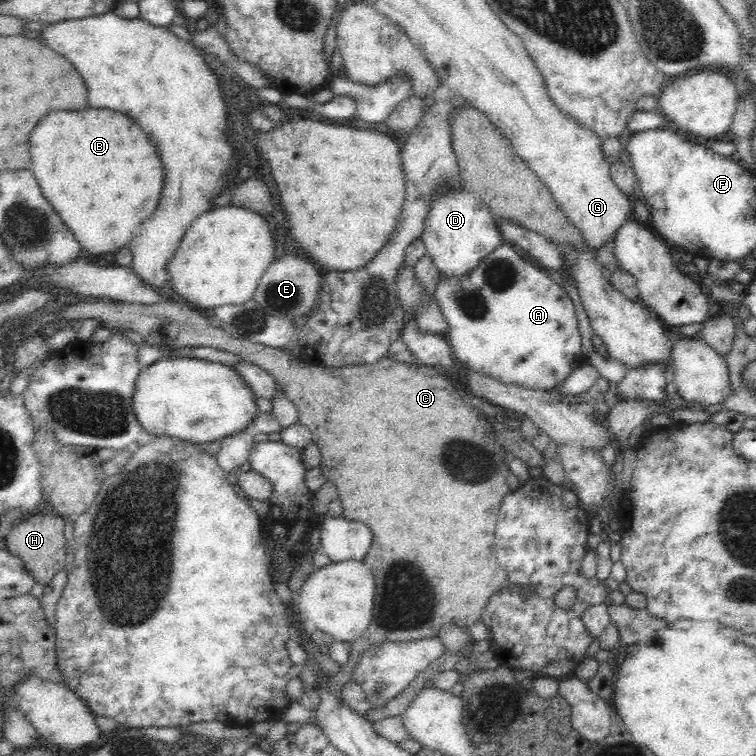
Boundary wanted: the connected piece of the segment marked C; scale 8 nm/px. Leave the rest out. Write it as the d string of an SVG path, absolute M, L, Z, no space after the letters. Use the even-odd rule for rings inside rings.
M98 299L86 304L78 302L66 307L57 316L58 319L60 317L68 320L94 318L111 331L138 332L144 343L156 350L212 346L232 352L240 360L256 364L270 374L276 381L277 388L295 404L297 421L310 430L313 442L319 448L319 470L323 472L326 482L332 480L330 484L336 486L337 499L344 508L343 518L364 522L372 530L372 542L364 557L364 564L370 566L375 582L372 620L362 636L351 643L348 661L330 680L332 689L340 691L352 681L356 662L374 644L436 637L443 624L454 623L468 628L479 619L482 606L493 594L512 588L504 570L500 570L496 556L490 556L494 554L494 526L496 518L499 518L500 506L504 498L512 492L508 485L508 474L511 470L506 461L507 452L504 445L496 440L492 430L488 431L486 428L487 424L481 420L483 415L460 395L460 390L456 389L454 382L439 367L422 363L410 364L386 356L374 364L351 365L340 369L308 365L290 350L270 348L250 339L232 336L206 319L202 311L172 299L149 306L118 303L109 299ZM450 442L452 460L448 460L448 472L438 472L438 466L444 468L444 462L436 460L432 464L432 458L442 458L442 454L446 456ZM448 594L454 598L444 600Z

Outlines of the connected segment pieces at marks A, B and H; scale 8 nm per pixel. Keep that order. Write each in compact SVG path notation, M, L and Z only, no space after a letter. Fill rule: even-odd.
M503 242L484 256L474 270L462 276L440 274L435 288L436 303L446 321L445 337L453 355L464 367L482 372L502 383L549 391L562 384L572 370L588 363L582 354L580 328L571 298L557 276L539 270L510 243Z
M106 108L50 112L36 124L28 140L32 156L30 170L40 184L42 196L60 214L78 245L90 255L111 253L129 246L140 222L156 212L164 186L164 163L152 142L129 116Z
M54 514L28 516L14 525L5 538L5 548L12 558L21 558L25 570L33 577L36 583L47 587L58 572L64 570L65 546L64 530L65 519Z

